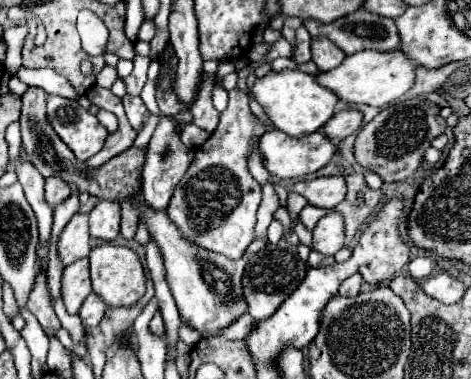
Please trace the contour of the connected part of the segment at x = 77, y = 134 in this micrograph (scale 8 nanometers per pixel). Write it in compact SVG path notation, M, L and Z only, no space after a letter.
M50 96L48 118L56 134L80 162L86 162L102 150L108 131L92 112L82 108L78 102Z

